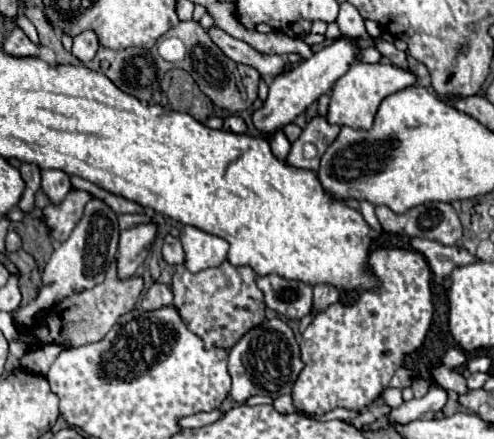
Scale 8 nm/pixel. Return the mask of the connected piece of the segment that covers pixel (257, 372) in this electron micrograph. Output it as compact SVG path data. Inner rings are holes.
M279 317L263 321L259 327L245 333L239 343L229 351L227 369L231 375L229 395L237 403L245 403L253 395L267 395L273 399L279 395L289 395L299 371L303 369L299 345L291 327Z

